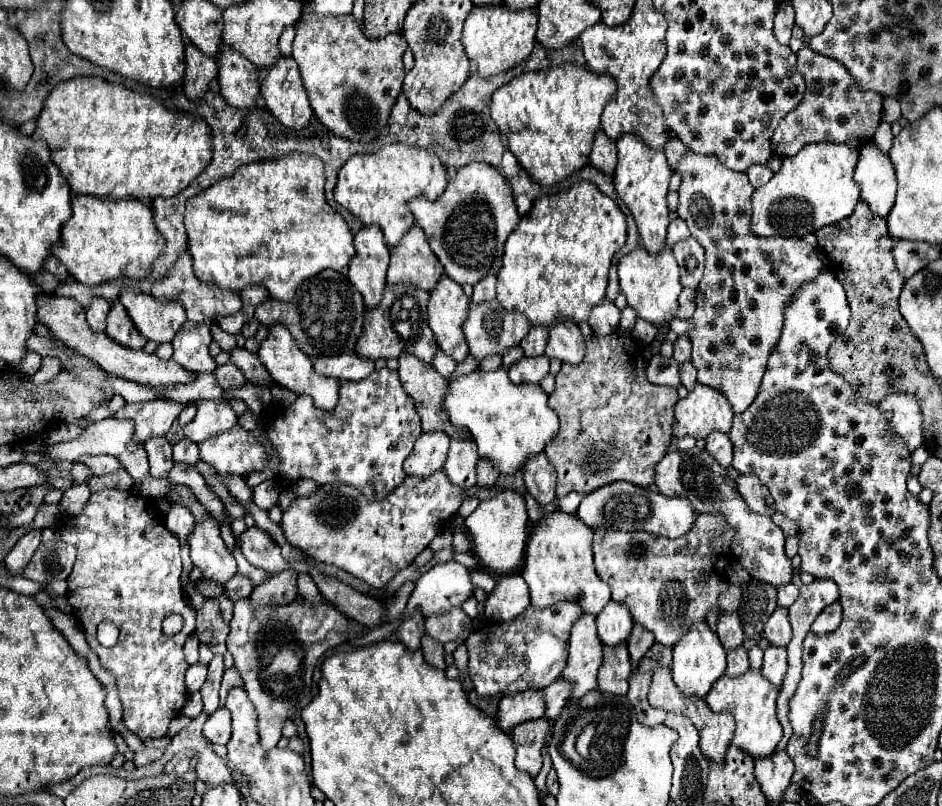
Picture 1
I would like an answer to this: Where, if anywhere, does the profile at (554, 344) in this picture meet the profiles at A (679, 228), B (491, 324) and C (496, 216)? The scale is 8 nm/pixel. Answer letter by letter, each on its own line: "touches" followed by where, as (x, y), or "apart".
A: apart
B: apart
C: apart

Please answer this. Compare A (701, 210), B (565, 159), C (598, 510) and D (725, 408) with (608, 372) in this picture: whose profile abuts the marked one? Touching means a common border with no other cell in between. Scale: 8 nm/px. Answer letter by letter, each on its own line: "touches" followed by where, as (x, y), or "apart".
A: apart
B: apart
C: touches (614, 482)
D: touches (674, 418)

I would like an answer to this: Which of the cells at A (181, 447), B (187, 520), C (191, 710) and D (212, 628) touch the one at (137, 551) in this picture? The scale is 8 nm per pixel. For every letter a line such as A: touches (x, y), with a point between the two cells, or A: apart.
A: apart
B: touches (171, 532)
C: touches (184, 704)
D: touches (194, 622)

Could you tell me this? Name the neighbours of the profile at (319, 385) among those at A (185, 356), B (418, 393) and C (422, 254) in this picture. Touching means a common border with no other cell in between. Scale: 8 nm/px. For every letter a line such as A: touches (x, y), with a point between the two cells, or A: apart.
A: apart
B: apart
C: apart

